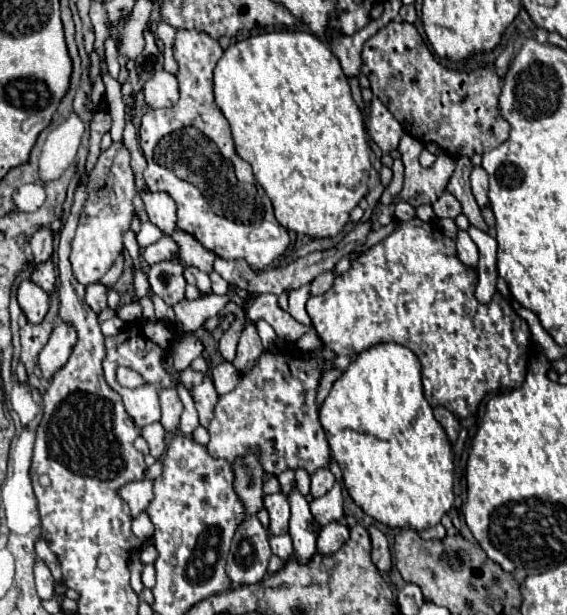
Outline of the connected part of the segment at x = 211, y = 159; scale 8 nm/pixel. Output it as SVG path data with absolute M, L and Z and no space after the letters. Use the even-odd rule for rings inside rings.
M177 30L173 40L173 54L179 62L177 82L181 88L181 98L175 106L147 110L141 118L139 140L143 154L147 158L147 168L143 170L143 180L155 180L155 192L167 192L177 204L177 228L195 236L203 248L215 252L225 260L245 260L251 270L265 270L273 260L277 260L289 246L289 232L283 228L275 216L271 200L265 190L255 180L249 164L239 164L233 160L241 160L235 152L229 122L223 112L215 104L213 96L213 68L223 56L223 50L215 38L197 30ZM239 170L245 172L241 176L241 204L239 204Z

